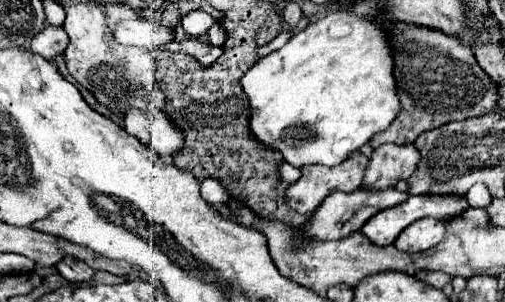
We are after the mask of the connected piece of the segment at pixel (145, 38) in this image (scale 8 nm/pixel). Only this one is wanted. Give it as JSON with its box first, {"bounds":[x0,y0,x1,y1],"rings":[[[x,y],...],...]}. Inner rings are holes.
{"bounds":[115,19,175,49],"rings":[[[149,19],[123,21],[115,29],[115,39],[123,45],[159,49],[175,39],[175,29],[155,23],[155,21],[149,21]]]}

